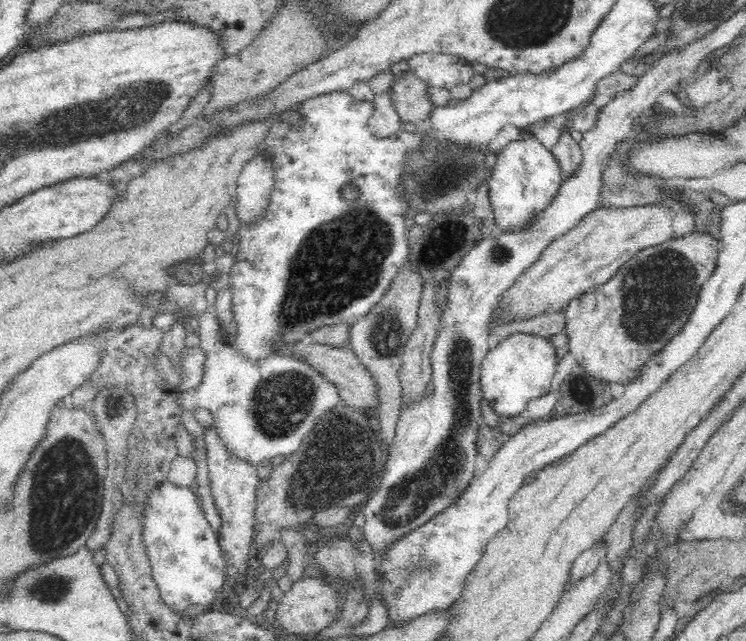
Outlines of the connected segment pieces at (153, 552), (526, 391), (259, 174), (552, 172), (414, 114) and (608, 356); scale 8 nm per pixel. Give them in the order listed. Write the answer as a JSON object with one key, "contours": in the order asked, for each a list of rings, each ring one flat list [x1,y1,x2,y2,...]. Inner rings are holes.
{"contours":[[[168,480,151,489,144,518,142,541,165,605,175,613,186,614,190,604,208,607,216,592,226,584,226,566,219,538,206,520,200,496,195,489,178,487]],[[522,332,511,334,489,350,483,360,480,379,483,400,499,417,520,419,530,400,540,398,550,390,558,361,556,348,549,338]],[[254,155,244,166,237,180,236,215,240,226,255,223,265,211,271,199,274,184,274,166,268,158]],[[530,129,521,131,518,140,514,139,496,154,488,183,493,208,492,222,504,233,520,232,551,204,562,186,563,177,554,153,540,143,534,137,534,129]],[[408,70,396,80,392,88,392,105,403,122,412,126,424,122,434,110,434,105,428,97,428,86,422,79]],[[697,227,684,237,646,247,625,262,614,278,568,303,564,312,569,352,588,375,624,386,635,379,640,367,664,349,690,319,702,285,716,268,717,243]]]}

